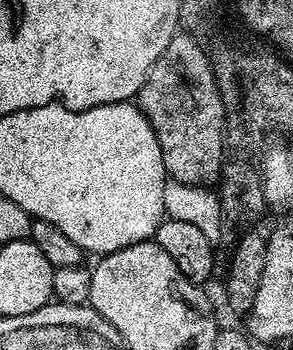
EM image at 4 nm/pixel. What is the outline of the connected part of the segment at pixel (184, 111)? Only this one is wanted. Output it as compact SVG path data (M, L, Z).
M176 34L172 42L168 42L164 54L156 58L144 86L136 97L138 107L148 118L160 142L166 174L171 180L210 186L221 177L222 161L218 156L224 152L222 131L226 128L228 111L223 103L222 94L218 91L218 80L214 76L214 70L210 56L196 39L189 34Z

